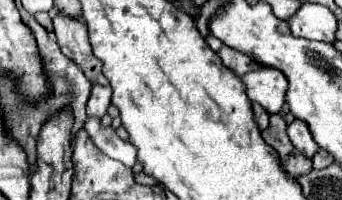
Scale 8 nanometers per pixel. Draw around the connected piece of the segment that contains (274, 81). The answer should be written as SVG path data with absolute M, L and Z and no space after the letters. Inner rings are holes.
M262 68L256 72L248 72L242 76L242 82L246 84L246 92L252 102L258 102L268 114L280 112L288 88L288 80L280 70Z

